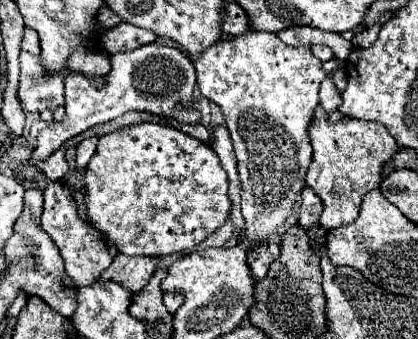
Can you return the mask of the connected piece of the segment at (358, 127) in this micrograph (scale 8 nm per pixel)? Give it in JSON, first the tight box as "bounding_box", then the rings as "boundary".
{"bounding_box":[306,116,398,230],"boundary":[[[348,116],[338,122],[314,118],[314,122],[310,122],[308,136],[314,154],[306,172],[306,184],[324,202],[320,226],[330,230],[350,224],[358,216],[362,196],[380,186],[382,166],[398,150],[398,144],[382,124],[354,120]]]}

